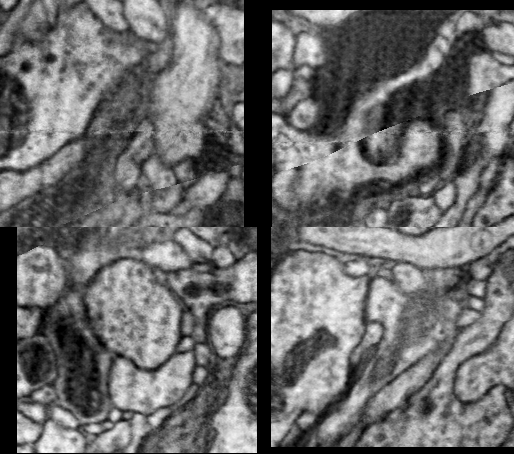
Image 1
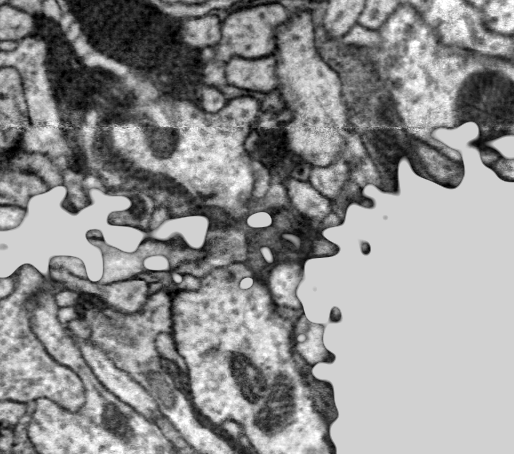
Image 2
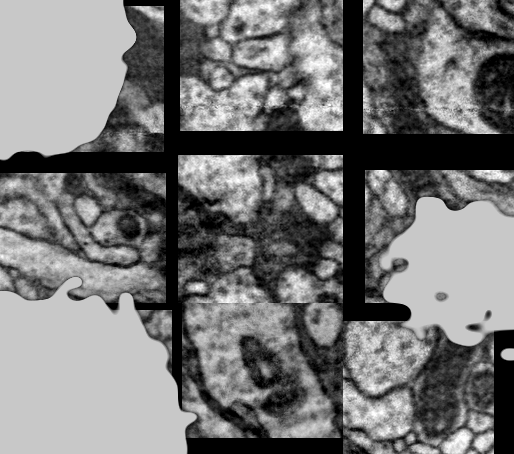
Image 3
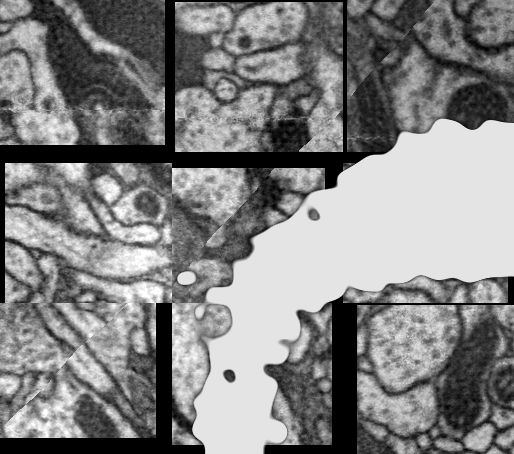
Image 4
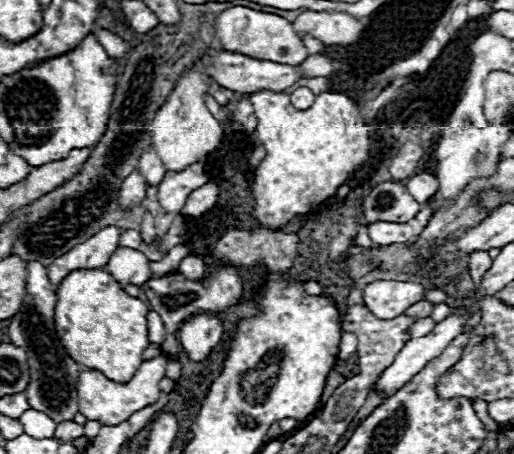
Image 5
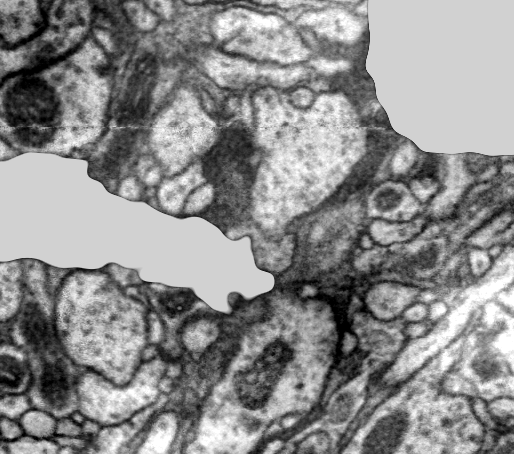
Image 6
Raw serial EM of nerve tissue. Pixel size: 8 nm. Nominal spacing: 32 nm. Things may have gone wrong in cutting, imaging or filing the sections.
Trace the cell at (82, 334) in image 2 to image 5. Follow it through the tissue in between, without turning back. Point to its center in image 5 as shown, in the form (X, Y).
(423, 327)

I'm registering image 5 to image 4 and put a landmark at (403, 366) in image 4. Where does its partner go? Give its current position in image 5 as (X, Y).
(113, 353)

